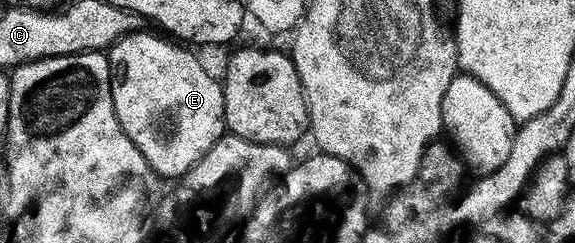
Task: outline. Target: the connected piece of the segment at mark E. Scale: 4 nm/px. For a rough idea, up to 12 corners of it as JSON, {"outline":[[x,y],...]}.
{"outline":[[182,45],[109,50],[121,128],[164,180],[225,133],[223,88]]}

